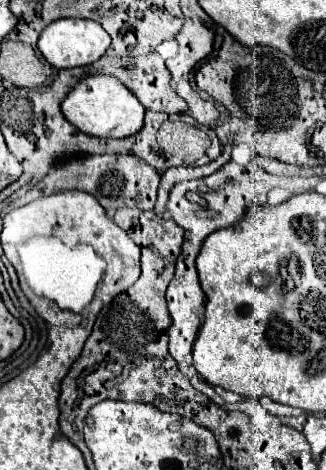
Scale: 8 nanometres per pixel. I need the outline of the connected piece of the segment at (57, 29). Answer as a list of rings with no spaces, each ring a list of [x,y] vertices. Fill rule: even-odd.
[[[61,18],[51,22],[37,40],[39,52],[55,68],[75,68],[75,66],[93,64],[105,54],[109,44],[111,38],[101,24],[97,24],[95,20],[75,20],[75,18]]]

